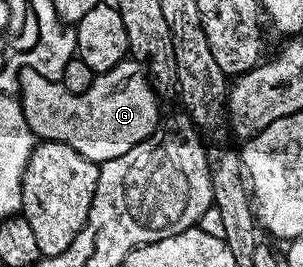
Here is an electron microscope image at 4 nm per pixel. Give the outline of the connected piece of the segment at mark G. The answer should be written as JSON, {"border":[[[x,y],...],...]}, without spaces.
{"border":[[[124,60],[104,74],[95,74],[91,87],[80,94],[67,91],[62,81],[46,79],[34,68],[18,75],[18,86],[17,101],[36,139],[67,144],[100,164],[125,156],[129,148],[144,142],[160,125],[156,87],[142,62]]]}

